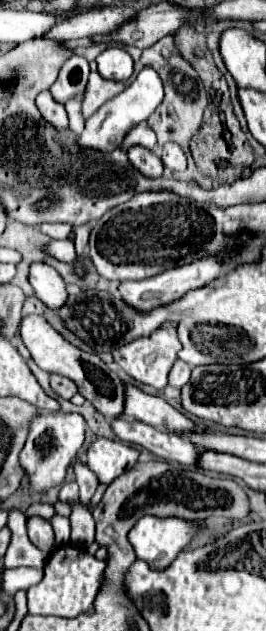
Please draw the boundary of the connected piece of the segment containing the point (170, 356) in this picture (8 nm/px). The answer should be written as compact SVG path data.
M165 322L163 326L159 326L151 336L145 338L137 338L117 350L113 350L113 358L115 362L127 372L131 374L135 380L149 384L153 388L157 388L159 392L167 386L167 376L177 360L177 352L181 350L181 342L177 338L177 324L175 322Z

